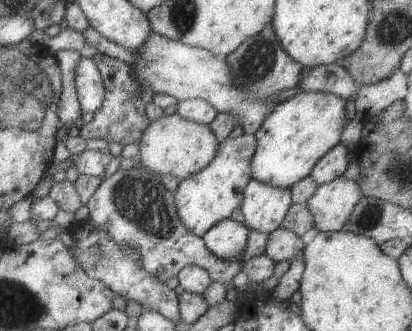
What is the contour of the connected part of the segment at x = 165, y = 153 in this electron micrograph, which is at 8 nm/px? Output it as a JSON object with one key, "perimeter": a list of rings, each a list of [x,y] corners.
{"perimeter":[[[177,112],[164,115],[156,121],[150,121],[142,141],[140,141],[143,167],[161,175],[176,175],[184,180],[196,175],[214,159],[218,150],[218,138],[210,131],[208,125],[200,124],[190,119],[184,119]]]}

